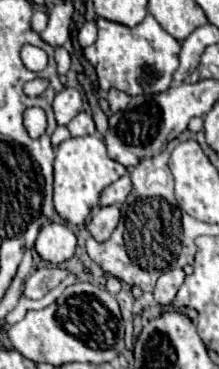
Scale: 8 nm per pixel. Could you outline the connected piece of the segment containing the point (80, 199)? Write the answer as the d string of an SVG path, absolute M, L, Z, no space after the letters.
M98 136L68 138L56 148L54 158L54 206L70 224L84 224L98 204L100 192L126 174L127 169L106 154L106 144Z

